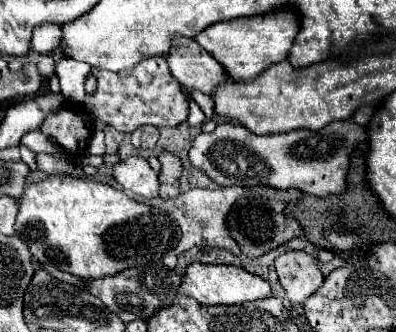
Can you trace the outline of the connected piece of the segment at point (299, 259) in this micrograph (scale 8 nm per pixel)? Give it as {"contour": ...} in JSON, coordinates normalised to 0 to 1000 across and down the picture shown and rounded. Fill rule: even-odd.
{"contour":[[[727,756],[692,786],[702,846],[737,913],[768,913],[813,852],[818,834],[793,780],[768,756]]]}

